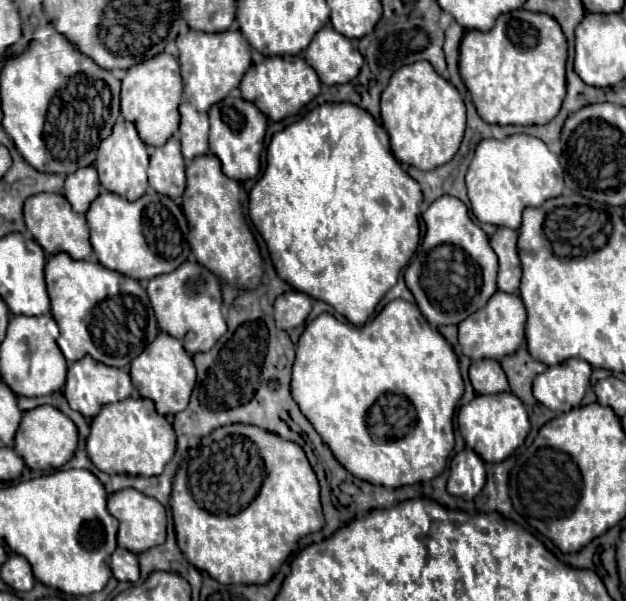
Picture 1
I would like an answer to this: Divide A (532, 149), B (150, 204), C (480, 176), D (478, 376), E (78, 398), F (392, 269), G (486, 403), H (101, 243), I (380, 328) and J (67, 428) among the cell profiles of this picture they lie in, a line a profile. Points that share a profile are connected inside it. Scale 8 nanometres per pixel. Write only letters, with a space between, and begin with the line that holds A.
A C
B H
D
E
F
G
I
J

